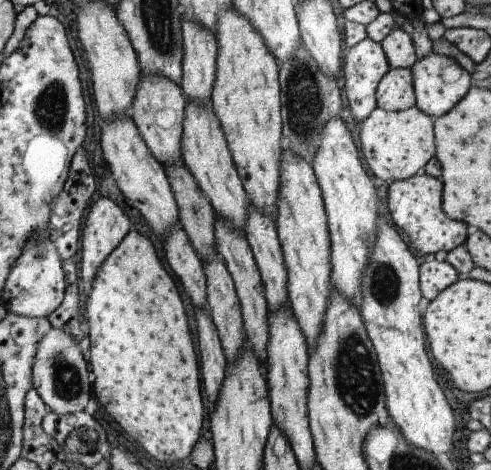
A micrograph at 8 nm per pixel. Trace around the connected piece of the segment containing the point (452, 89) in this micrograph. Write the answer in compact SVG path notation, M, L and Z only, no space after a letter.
M434 52L418 59L411 70L416 98L415 107L433 119L448 114L468 94L474 82L471 74L464 70L454 58L434 54Z

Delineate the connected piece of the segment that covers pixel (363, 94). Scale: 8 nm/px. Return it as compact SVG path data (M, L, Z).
M367 37L346 52L344 58L344 92L348 98L348 106L356 122L362 123L377 108L376 90L380 80L390 72L391 67L386 52L381 44Z

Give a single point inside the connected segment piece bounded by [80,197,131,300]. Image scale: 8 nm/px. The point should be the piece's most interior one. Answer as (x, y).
(106, 226)

